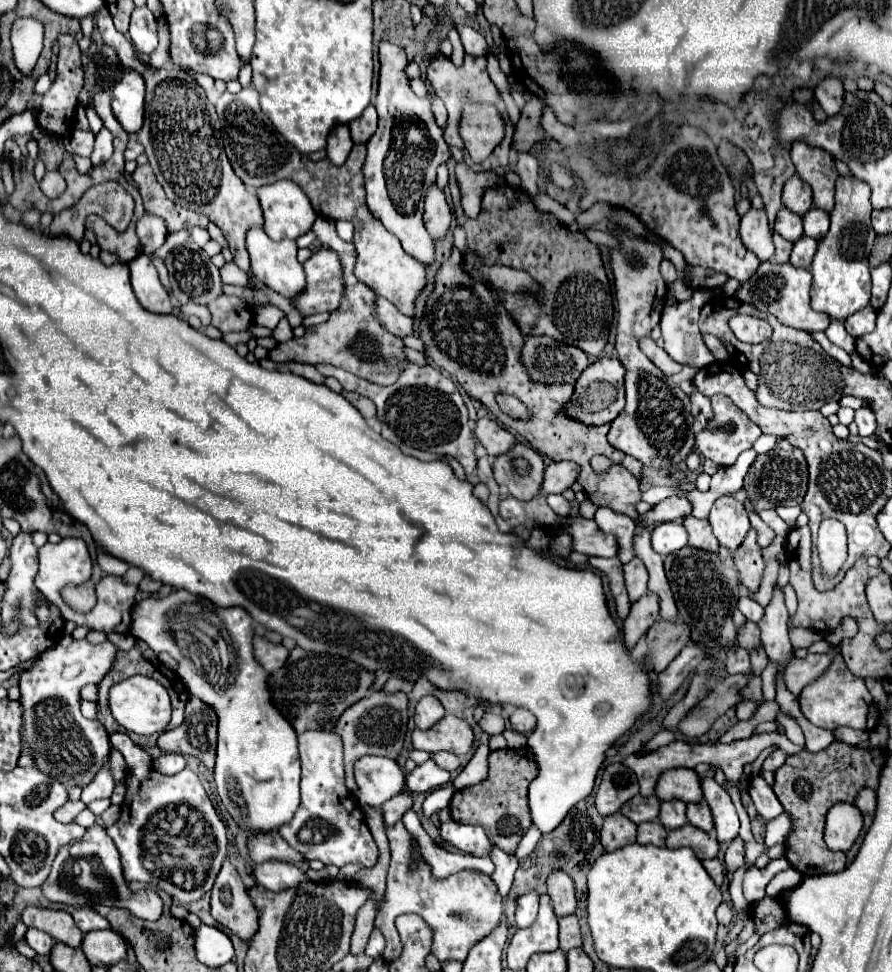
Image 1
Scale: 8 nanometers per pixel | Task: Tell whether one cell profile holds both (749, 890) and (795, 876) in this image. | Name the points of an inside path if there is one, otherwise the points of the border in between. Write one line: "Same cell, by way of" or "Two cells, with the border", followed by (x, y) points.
Two cells, with the border (765, 895), (765, 889), (766, 886), (769, 884), (769, 881), (773, 879), (773, 877), (778, 872), (789, 870), (792, 868)

